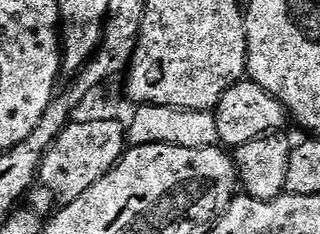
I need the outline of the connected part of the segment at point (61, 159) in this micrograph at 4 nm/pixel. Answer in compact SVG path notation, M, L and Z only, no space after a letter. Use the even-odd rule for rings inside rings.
M98 119L75 123L62 130L56 142L45 152L44 162L41 164L41 185L43 183L64 203L72 202L82 193L88 192L97 181L114 169L123 158L128 143L123 122Z

